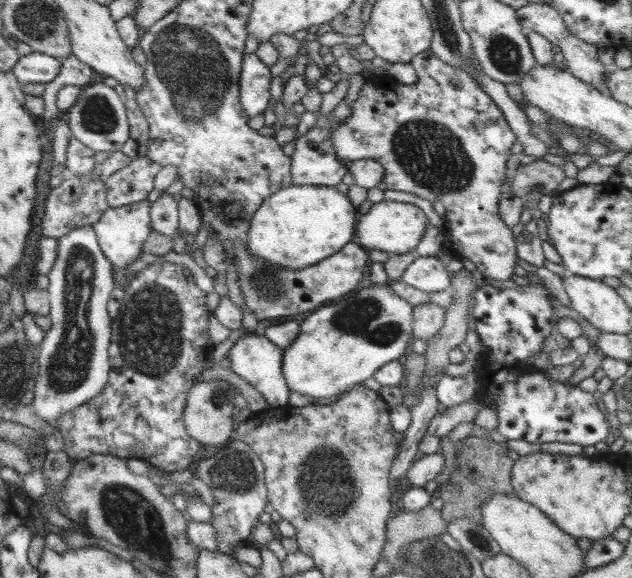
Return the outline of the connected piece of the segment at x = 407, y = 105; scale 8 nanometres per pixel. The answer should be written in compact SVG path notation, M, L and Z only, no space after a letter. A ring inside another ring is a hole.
M431 48L413 56L411 62L413 68L416 70L417 83L413 85L400 84L394 81L390 76L384 77L383 82L381 82L381 87L379 84L371 84L367 82L361 92L359 92L359 97L353 104L351 104L352 113L350 116L346 117L339 125L335 131L331 131L331 137L329 140L333 144L333 150L339 160L345 162L345 164L350 164L355 160L359 159L373 159L377 160L383 168L385 168L385 173L383 173L383 182L387 184L389 190L399 190L399 192L407 192L407 194L417 194L421 198L425 198L432 205L435 202L441 202L445 207L444 227L446 233L446 250L450 255L455 257L467 258L475 264L477 272L481 272L483 276L489 280L513 280L512 276L515 274L514 267L517 265L517 256L515 239L512 230L509 229L500 218L498 206L499 198L503 194L505 187L505 178L507 178L510 172L507 170L507 160L511 153L511 147L516 144L515 133L511 130L507 119L503 116L501 109L493 102L483 90L479 89L477 84L471 79L466 72L463 70L457 70L449 64L445 64L443 60L439 60Z

